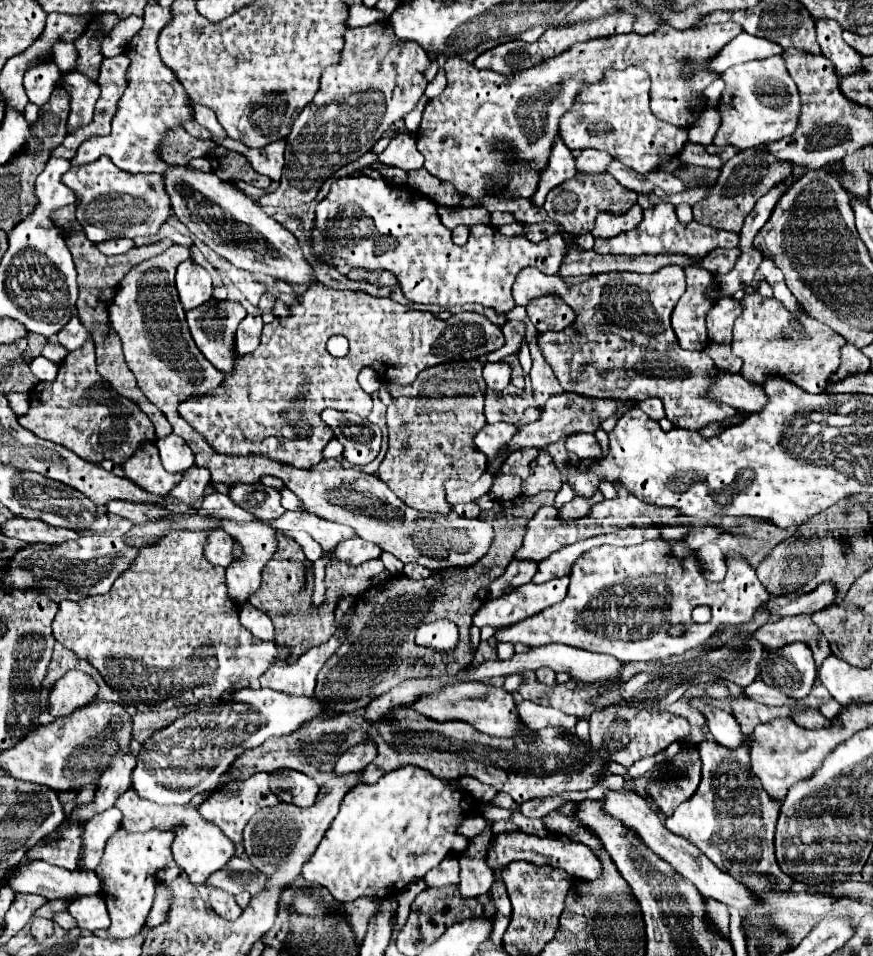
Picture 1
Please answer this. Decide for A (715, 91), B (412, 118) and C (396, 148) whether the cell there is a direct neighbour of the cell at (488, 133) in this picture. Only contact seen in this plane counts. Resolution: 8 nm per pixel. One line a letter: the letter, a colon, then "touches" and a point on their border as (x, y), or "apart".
A: touches (705, 88)
B: touches (421, 116)
C: touches (419, 151)

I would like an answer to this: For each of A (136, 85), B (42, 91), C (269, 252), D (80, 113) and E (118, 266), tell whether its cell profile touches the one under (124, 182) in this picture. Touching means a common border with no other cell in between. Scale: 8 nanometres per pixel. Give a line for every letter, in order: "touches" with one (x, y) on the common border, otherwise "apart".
A: touches (116, 166)
B: apart
C: touches (166, 194)
D: apart
E: touches (87, 237)

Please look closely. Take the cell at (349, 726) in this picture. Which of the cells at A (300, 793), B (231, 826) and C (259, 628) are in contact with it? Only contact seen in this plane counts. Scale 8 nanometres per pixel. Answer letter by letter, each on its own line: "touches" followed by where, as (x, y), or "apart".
A: touches (296, 771)
B: touches (252, 774)
C: apart

